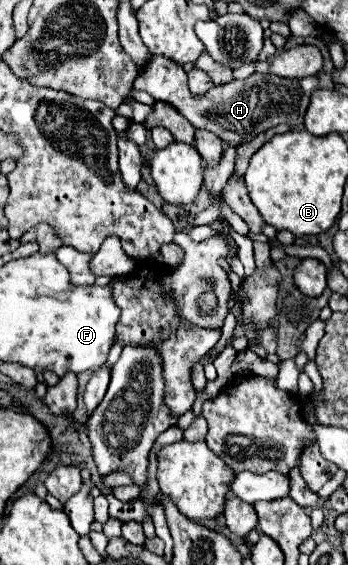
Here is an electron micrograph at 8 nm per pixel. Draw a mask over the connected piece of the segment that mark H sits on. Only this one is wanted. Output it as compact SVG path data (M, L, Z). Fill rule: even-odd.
M151 54L147 58L147 64L141 66L133 86L135 90L149 92L155 100L173 104L195 128L217 134L229 146L241 146L243 142L249 142L249 138L255 138L259 132L269 130L277 124L289 124L293 128L303 126L303 116L313 90L319 88L319 78L309 76L303 80L291 80L275 74L255 72L245 80L233 80L225 86L213 86L209 94L195 96L187 86L187 72L177 62L171 62L165 56Z

